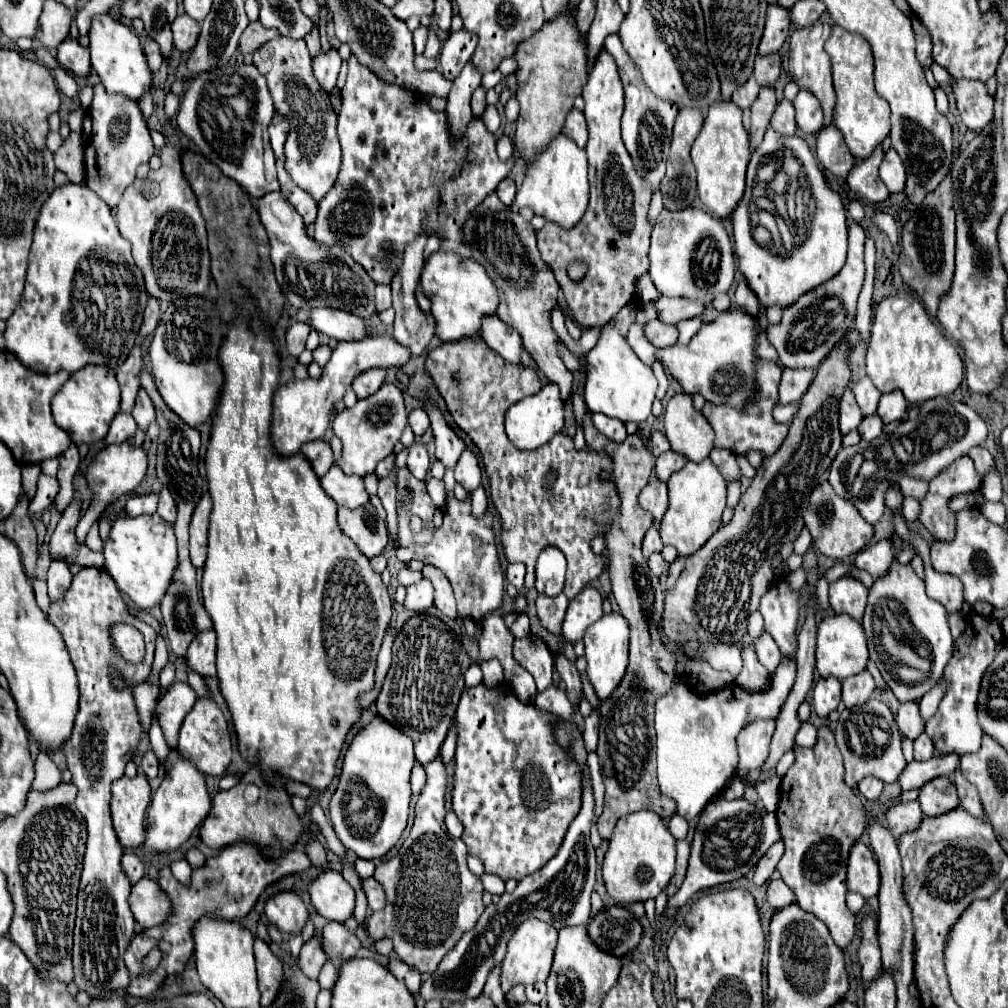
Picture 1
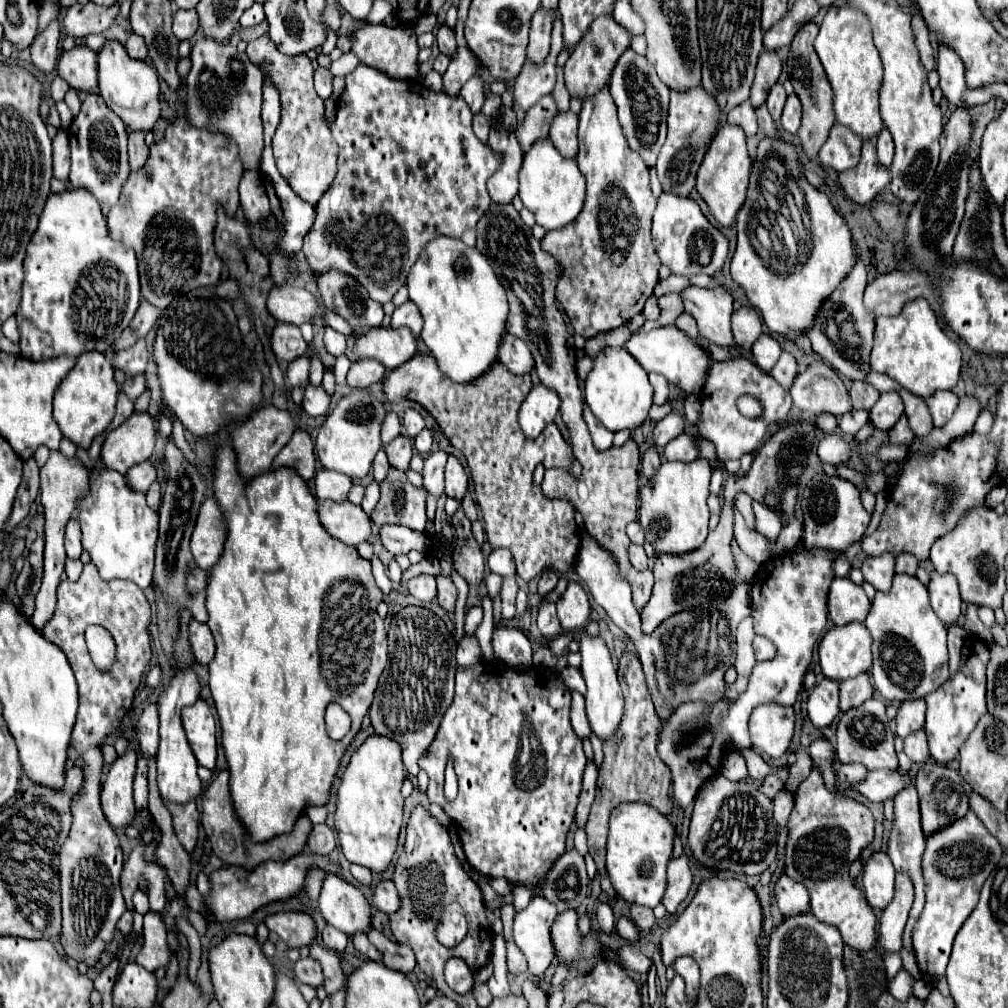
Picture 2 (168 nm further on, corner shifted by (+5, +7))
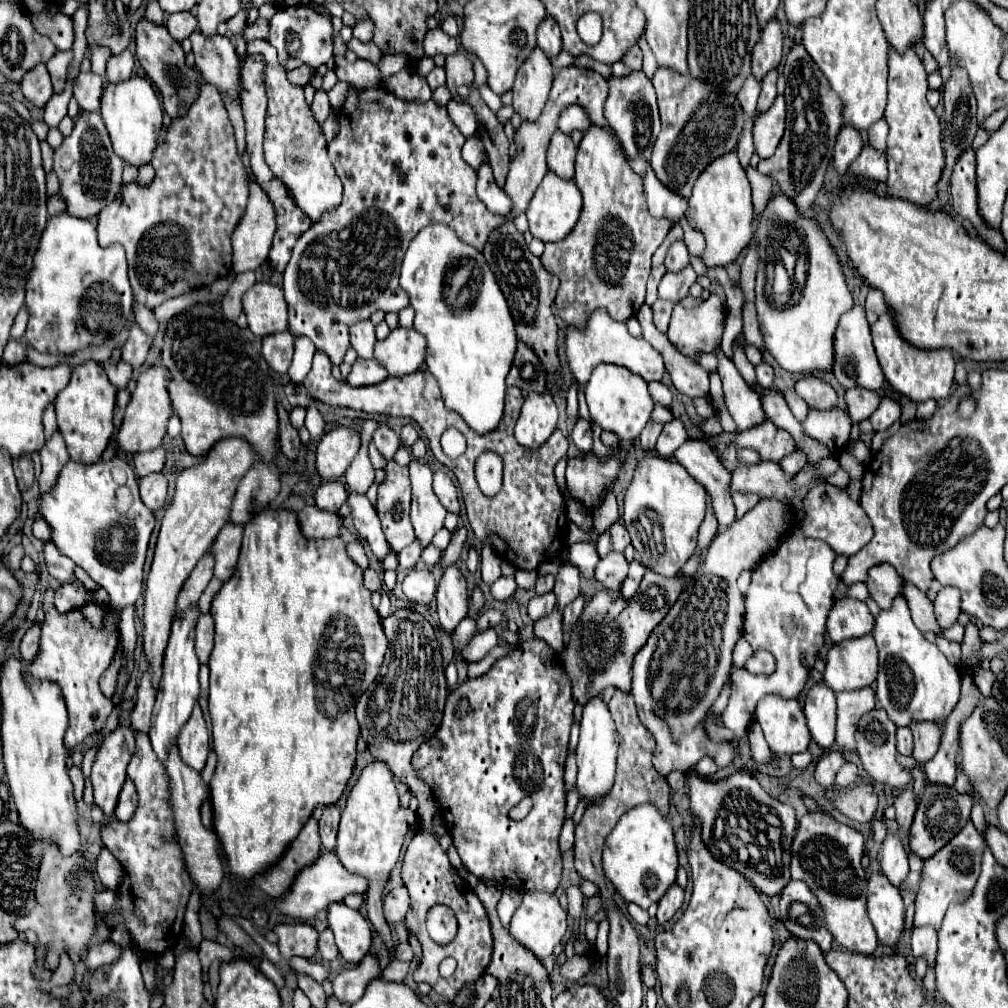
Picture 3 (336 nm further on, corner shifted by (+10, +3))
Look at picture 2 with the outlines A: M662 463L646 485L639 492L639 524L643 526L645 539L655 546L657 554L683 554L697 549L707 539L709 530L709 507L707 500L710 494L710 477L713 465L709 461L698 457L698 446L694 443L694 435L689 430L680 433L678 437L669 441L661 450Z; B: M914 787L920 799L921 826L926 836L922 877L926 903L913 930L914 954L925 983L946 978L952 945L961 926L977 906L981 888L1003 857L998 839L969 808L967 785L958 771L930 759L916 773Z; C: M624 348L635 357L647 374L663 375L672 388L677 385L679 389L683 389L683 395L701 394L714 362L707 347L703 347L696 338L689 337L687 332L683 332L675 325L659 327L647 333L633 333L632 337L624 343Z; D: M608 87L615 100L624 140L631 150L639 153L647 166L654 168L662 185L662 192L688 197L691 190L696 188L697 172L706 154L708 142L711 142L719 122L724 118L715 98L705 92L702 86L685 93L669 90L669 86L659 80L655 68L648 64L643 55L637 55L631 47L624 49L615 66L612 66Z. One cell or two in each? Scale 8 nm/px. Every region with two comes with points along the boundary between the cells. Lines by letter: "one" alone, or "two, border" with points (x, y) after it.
A: two, border (698, 457), (690, 461), (662, 460)
B: two, border (969, 809), (962, 817), (942, 825), (926, 836)
C: one
D: two, border (670, 90), (666, 117), (667, 131), (653, 167)

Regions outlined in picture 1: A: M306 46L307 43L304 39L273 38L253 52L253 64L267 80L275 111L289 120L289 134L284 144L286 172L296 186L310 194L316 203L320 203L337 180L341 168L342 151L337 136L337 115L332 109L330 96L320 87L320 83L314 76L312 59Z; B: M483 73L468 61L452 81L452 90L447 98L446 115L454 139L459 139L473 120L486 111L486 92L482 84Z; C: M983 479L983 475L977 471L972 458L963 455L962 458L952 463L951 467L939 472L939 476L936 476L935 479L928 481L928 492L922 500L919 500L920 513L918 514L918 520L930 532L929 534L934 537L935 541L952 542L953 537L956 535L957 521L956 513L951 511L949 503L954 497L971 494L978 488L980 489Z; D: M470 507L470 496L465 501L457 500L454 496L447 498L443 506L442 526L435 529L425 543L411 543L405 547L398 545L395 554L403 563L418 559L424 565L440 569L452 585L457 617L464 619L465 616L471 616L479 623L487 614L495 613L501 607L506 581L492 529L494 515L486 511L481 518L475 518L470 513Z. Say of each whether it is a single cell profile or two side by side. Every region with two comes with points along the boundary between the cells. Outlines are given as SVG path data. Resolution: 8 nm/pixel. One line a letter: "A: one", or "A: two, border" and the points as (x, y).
A: one
B: two, border (480, 86), (470, 97), (470, 109), (473, 115)
C: one
D: one

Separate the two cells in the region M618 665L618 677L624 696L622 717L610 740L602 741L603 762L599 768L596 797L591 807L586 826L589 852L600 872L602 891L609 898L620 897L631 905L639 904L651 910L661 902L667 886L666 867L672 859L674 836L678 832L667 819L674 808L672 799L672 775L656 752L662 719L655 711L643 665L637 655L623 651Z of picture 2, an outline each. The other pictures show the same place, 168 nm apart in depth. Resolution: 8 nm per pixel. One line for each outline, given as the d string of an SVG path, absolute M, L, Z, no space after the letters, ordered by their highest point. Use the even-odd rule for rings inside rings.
M624 650L620 658L618 659L618 677L624 696L623 713L617 732L610 740L602 741L604 757L599 768L596 797L585 824L588 853L593 856L592 858L600 872L602 891L606 892L611 899L617 897L606 873L606 843L611 810L620 803L641 802L651 805L659 813L667 816L675 806L672 799L671 772L656 752L662 719L655 711L643 665L639 657L633 655L631 651Z
M641 802L620 803L611 810L606 843L606 873L616 896L651 910L661 902L667 886L666 867L672 859L678 827L667 816Z

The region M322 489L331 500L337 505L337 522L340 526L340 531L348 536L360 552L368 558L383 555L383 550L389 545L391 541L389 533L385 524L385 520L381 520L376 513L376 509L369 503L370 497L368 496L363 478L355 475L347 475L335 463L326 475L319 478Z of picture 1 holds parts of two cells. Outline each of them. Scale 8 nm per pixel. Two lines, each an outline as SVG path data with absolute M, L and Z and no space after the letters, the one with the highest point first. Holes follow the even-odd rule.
M335 463L326 475L319 478L322 489L337 507L356 509L369 504L363 478L355 475L347 475Z
M371 503L356 509L337 507L337 522L340 531L368 558L383 555L391 541L385 520L378 517Z

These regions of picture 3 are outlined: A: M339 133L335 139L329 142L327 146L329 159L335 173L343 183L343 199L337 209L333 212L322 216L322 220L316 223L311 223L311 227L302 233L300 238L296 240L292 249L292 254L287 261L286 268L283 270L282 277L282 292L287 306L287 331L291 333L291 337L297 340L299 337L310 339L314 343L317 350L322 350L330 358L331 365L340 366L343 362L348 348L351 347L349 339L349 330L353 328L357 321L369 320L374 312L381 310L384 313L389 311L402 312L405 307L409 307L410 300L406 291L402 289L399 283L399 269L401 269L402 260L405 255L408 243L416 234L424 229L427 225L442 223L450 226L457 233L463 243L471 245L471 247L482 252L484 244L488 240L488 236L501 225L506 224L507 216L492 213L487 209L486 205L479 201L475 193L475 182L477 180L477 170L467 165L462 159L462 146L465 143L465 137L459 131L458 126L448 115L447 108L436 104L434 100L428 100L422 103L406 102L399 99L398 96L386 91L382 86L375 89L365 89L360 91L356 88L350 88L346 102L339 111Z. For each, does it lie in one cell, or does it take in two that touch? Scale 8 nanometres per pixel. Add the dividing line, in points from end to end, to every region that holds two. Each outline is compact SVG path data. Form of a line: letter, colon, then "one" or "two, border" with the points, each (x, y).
A: one

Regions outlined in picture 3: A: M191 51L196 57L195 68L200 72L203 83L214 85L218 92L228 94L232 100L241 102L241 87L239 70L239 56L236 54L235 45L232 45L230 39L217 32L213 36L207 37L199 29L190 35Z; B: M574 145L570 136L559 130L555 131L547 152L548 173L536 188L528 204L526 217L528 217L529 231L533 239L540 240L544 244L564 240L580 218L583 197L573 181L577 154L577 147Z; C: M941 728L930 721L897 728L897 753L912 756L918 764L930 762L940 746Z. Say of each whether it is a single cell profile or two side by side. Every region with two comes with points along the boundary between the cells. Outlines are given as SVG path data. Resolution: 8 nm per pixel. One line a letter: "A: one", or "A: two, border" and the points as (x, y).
A: one
B: two, border (548, 170), (552, 170), (563, 179), (572, 180)
C: two, border (907, 727), (912, 735), (912, 755)

